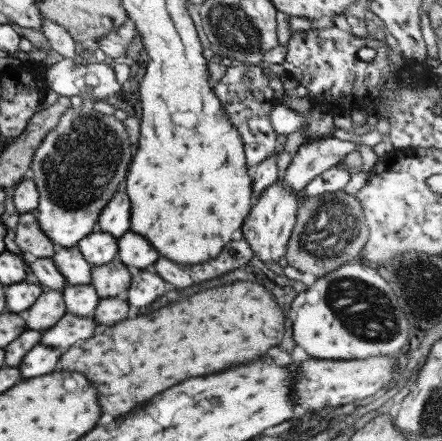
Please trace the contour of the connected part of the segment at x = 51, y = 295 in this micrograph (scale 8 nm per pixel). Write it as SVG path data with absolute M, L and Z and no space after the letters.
M48 289L24 312L26 329L43 332L65 313L62 291Z

